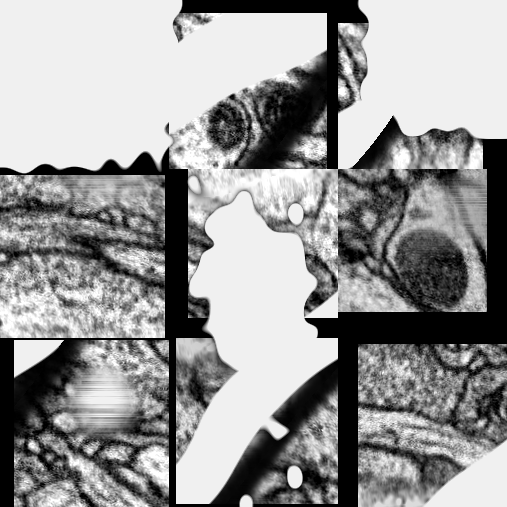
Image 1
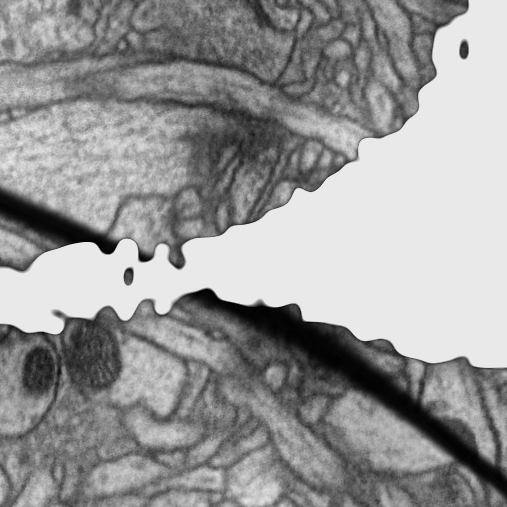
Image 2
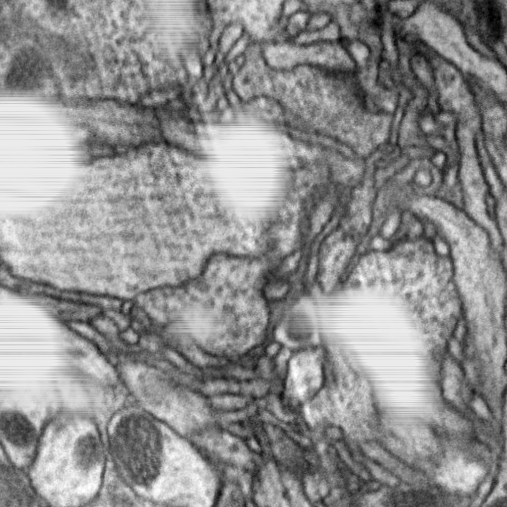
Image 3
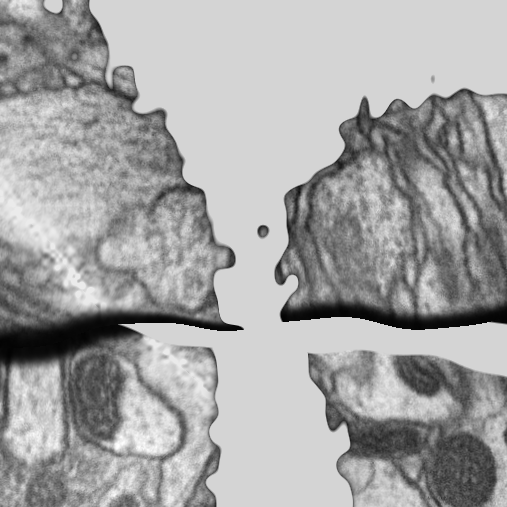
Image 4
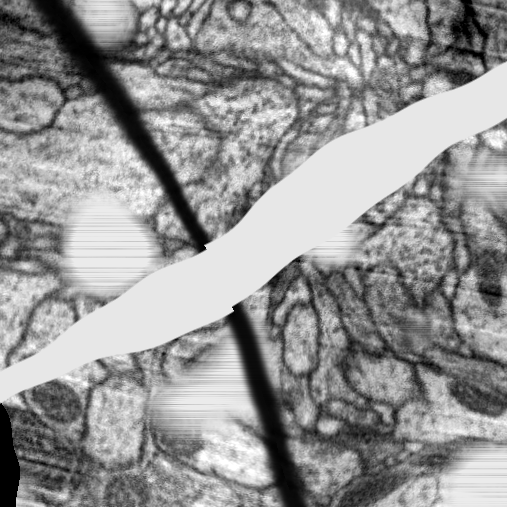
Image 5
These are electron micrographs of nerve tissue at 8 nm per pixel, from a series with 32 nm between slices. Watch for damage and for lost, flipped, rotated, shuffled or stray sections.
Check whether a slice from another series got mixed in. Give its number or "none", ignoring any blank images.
none

